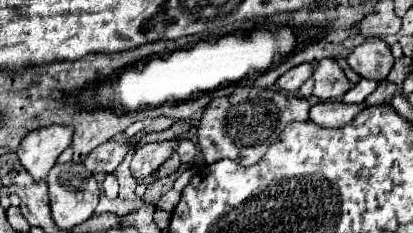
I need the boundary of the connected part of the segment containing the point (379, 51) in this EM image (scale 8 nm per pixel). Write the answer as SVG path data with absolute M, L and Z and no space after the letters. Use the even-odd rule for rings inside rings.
M372 38L372 40L366 40L364 44L356 46L346 56L346 62L358 76L372 78L372 80L378 80L378 82L386 80L388 72L394 66L390 46L380 38Z

